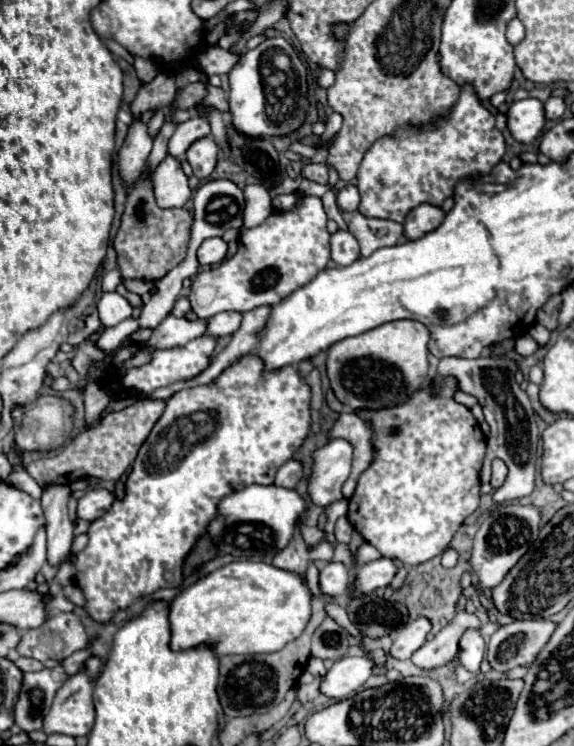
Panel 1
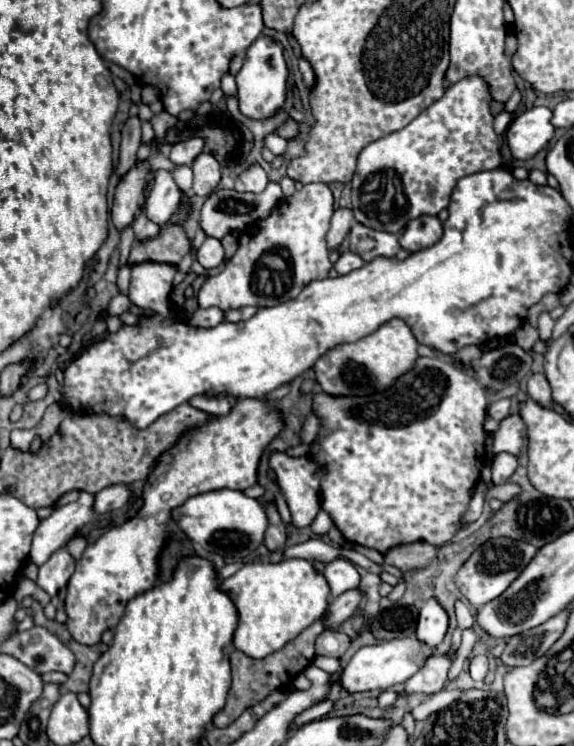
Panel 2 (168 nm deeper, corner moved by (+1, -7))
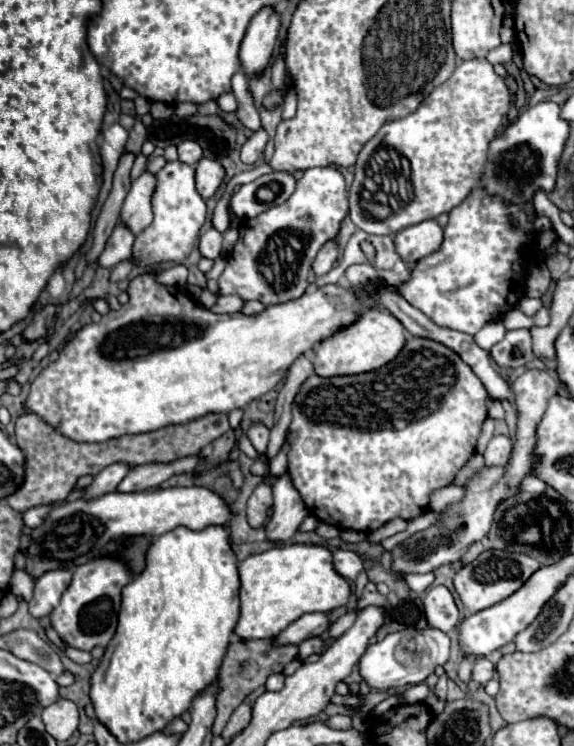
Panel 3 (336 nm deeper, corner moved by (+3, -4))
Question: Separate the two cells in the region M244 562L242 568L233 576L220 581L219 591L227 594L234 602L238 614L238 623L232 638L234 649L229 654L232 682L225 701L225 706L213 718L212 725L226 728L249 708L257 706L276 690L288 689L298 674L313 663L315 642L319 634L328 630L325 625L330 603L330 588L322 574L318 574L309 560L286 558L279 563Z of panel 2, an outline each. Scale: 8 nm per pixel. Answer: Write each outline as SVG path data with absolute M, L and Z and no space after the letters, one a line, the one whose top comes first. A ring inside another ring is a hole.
M286 558L279 563L244 562L233 576L220 581L219 591L234 602L238 623L232 638L234 649L253 659L263 659L281 650L286 644L327 612L330 588L322 574L318 574L309 560Z
M323 613L322 618L316 620L311 626L305 628L295 641L291 641L281 650L269 654L266 658L257 660L250 658L241 652L240 650L232 649L229 654L230 670L232 674L232 682L228 691L228 695L225 701L225 706L219 714L213 718L212 725L218 726L218 728L226 728L235 722L236 718L239 718L240 714L249 708L257 706L260 702L263 702L265 698L276 690L280 691L288 689L292 686L292 681L298 674L303 673L303 670L313 663L315 654L315 642L319 634L328 630L325 625L328 613Z

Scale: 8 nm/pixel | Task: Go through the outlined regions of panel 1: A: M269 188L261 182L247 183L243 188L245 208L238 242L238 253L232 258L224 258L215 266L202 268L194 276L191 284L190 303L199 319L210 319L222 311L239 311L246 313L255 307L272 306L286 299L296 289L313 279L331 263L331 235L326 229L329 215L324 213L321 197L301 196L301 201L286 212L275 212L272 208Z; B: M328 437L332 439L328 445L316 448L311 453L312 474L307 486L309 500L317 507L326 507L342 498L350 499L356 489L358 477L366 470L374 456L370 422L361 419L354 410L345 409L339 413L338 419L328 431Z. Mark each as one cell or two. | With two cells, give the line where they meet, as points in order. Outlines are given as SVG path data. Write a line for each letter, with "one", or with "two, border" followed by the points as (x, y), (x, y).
A: two, border (274, 211), (259, 224), (241, 230)
B: two, border (332, 440), (339, 437), (344, 438), (352, 448), (351, 471), (341, 485), (343, 497)

